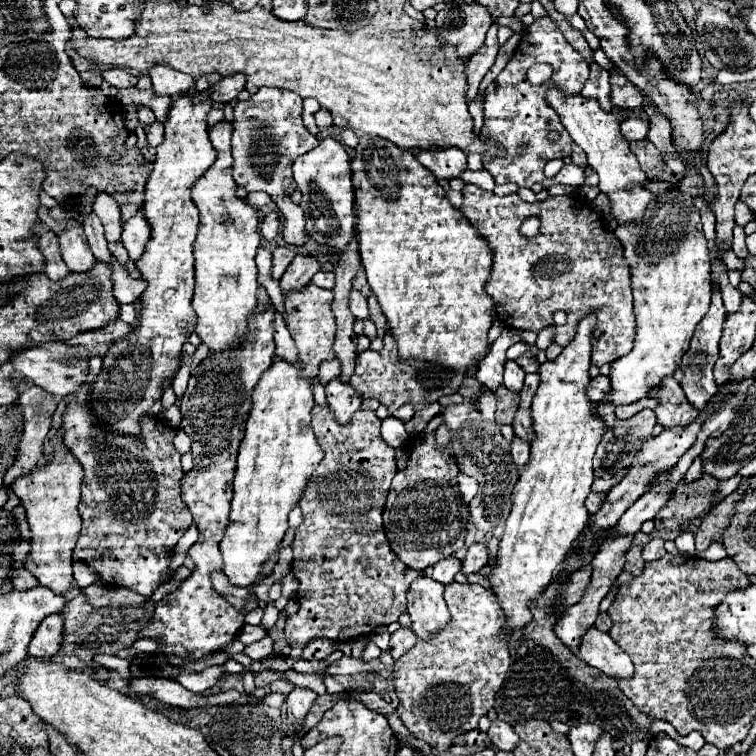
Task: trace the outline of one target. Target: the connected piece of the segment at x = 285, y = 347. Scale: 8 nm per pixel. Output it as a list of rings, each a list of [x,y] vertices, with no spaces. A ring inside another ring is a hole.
[[[275,311],[274,313],[274,339],[276,339],[276,355],[282,359],[290,359],[290,363],[296,363],[296,347],[294,341],[286,329],[286,323],[282,315]]]

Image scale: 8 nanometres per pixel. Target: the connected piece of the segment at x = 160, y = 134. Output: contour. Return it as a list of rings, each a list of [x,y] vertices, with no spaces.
[[[154,121],[152,125],[146,125],[146,127],[144,127],[144,131],[146,131],[148,143],[150,143],[152,147],[156,147],[156,145],[160,145],[160,143],[162,143],[162,139],[164,139],[164,131],[162,131],[160,121]]]

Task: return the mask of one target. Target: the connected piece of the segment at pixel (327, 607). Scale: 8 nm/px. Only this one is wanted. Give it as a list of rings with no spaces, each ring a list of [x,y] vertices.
[[[316,405],[312,409],[312,429],[314,429],[314,435],[316,435],[322,451],[324,451],[324,459],[320,461],[320,465],[312,473],[312,479],[308,479],[308,485],[304,487],[304,495],[300,497],[300,503],[298,503],[302,507],[302,517],[304,519],[294,529],[296,539],[294,539],[294,545],[292,545],[292,549],[294,549],[292,575],[298,579],[298,605],[300,605],[300,609],[292,617],[288,617],[288,621],[286,621],[284,633],[286,633],[286,641],[288,641],[290,647],[304,647],[310,639],[318,639],[318,637],[328,637],[328,639],[334,639],[334,641],[346,641],[350,637],[358,637],[358,635],[368,633],[368,631],[352,631],[352,627],[358,627],[358,625],[360,627],[366,627],[366,625],[368,627],[378,627],[378,625],[390,625],[390,623],[398,621],[398,617],[406,611],[406,591],[408,591],[410,583],[420,575],[420,571],[414,571],[414,569],[408,571],[408,567],[400,559],[396,559],[396,553],[390,549],[388,539],[386,539],[384,529],[382,529],[382,509],[384,509],[386,495],[390,491],[390,483],[392,483],[398,467],[396,467],[396,461],[394,461],[396,449],[390,447],[382,439],[382,435],[380,435],[380,419],[376,417],[376,413],[374,411],[356,411],[348,423],[340,425],[340,423],[334,421],[334,417],[332,417],[332,413],[330,413],[330,409],[326,405],[324,407]]]

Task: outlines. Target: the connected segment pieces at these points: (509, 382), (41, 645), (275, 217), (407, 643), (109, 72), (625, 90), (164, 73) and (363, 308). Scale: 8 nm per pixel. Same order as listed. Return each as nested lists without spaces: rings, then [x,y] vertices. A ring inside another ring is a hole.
[[[512,359],[506,361],[504,365],[504,385],[510,389],[510,391],[520,391],[522,385],[524,385],[524,369],[520,369],[520,365]]]
[[[62,613],[48,615],[48,619],[44,619],[44,623],[40,623],[40,627],[36,629],[28,645],[28,655],[30,657],[54,657],[62,645],[62,623],[64,623]]]
[[[272,211],[272,213],[268,213],[264,217],[260,233],[262,233],[264,239],[274,239],[276,233],[278,233],[278,227],[280,227],[280,213],[278,211]]]
[[[400,627],[390,635],[390,653],[394,659],[400,659],[412,645],[416,643],[416,635],[410,627]]]
[[[106,69],[106,71],[102,71],[102,77],[116,89],[136,87],[136,75],[128,73],[126,69]]]
[[[618,73],[618,77],[610,77],[612,83],[612,103],[616,107],[642,107],[642,93],[638,91],[638,87],[634,87],[622,73]]]
[[[154,67],[156,71],[152,73],[150,71],[150,77],[154,81],[154,89],[160,91],[158,93],[164,93],[164,95],[176,95],[178,93],[178,87],[176,87],[176,71],[172,67]]]
[[[352,289],[352,291],[350,291],[350,311],[352,311],[354,317],[358,317],[358,319],[368,319],[366,297],[364,297],[358,289]]]

